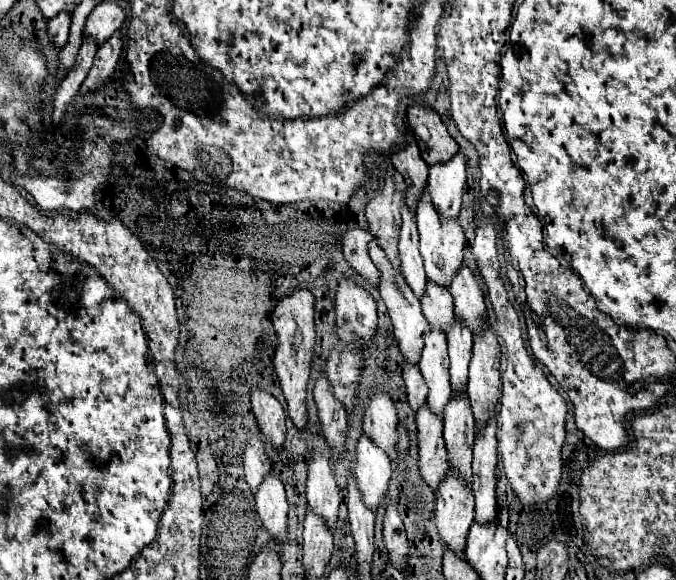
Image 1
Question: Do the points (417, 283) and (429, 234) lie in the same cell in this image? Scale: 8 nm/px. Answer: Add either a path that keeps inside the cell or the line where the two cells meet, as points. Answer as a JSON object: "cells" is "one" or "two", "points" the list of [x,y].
{"cells":"two","points":[[414,214],[417,221],[417,228],[419,233],[419,250],[424,262],[424,269],[426,272],[427,282]]}

